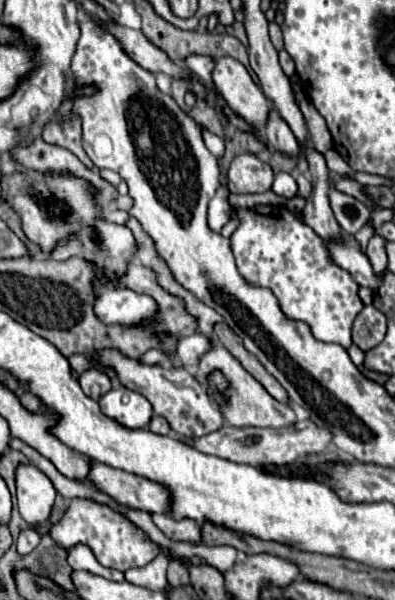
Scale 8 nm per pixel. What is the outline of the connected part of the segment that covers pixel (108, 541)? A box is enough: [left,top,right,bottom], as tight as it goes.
[49,498,160,570]

